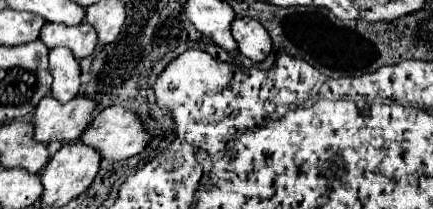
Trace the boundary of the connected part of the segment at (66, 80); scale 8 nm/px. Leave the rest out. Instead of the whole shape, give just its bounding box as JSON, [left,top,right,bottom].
[49,48,79,102]

